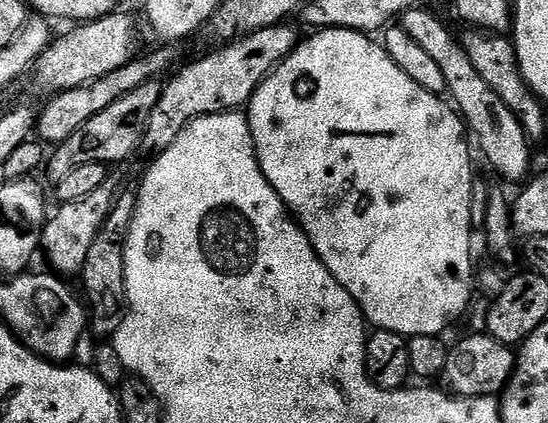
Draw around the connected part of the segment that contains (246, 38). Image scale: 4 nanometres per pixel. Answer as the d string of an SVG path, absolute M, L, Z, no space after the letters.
M278 24L238 37L222 45L225 46L222 50L187 63L169 83L166 81L162 85L161 95L155 108L151 108L145 135L141 138L140 153L149 154L148 156L163 153L167 148L171 148L182 128L188 122L194 122L196 118L208 114L237 112L248 107L254 92L298 42L299 38L293 35L289 24Z

